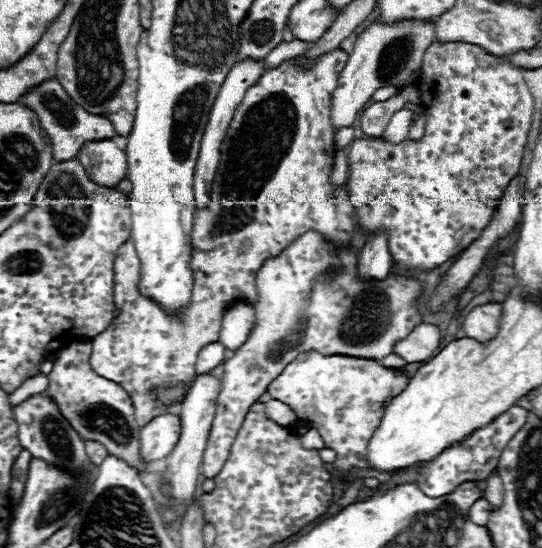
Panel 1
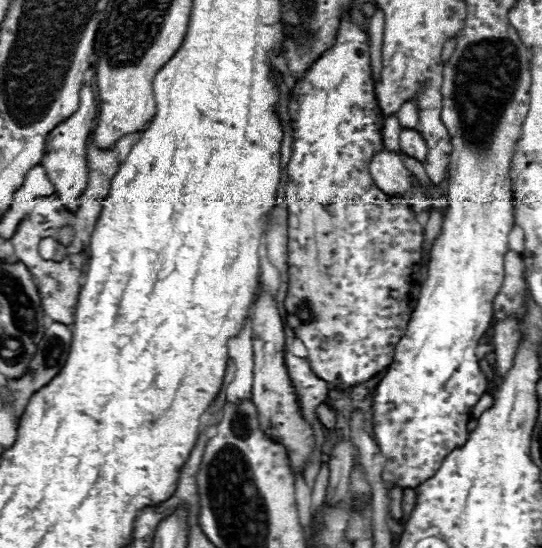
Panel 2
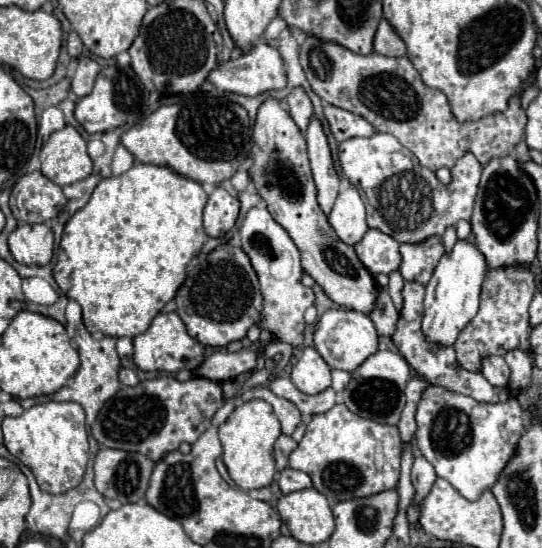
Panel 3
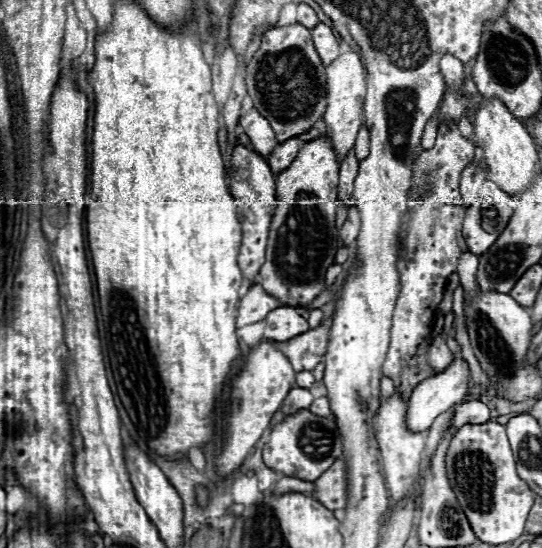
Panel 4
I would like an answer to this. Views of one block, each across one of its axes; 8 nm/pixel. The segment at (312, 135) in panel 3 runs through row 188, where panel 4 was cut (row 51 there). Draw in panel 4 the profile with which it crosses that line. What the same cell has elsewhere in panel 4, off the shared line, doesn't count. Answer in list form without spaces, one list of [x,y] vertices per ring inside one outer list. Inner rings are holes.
[[[316,24],[316,28],[312,28],[312,40],[314,40],[314,46],[324,62],[324,66],[328,66],[330,62],[334,62],[334,58],[338,58],[338,40],[336,36],[332,34],[332,28],[326,26],[326,24]]]

